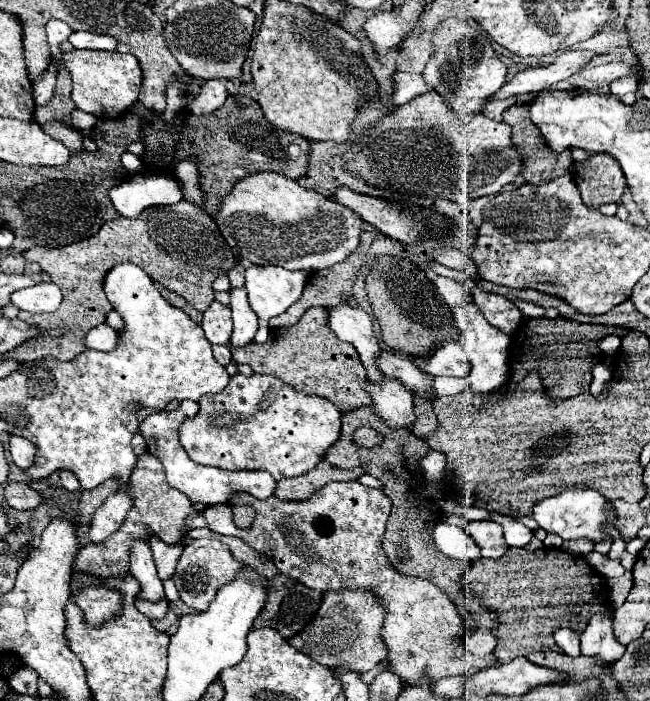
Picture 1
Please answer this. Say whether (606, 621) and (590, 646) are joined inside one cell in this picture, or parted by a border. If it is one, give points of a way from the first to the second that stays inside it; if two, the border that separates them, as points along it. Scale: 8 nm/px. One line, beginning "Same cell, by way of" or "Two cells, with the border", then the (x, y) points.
Same cell, by way of (589, 645)

